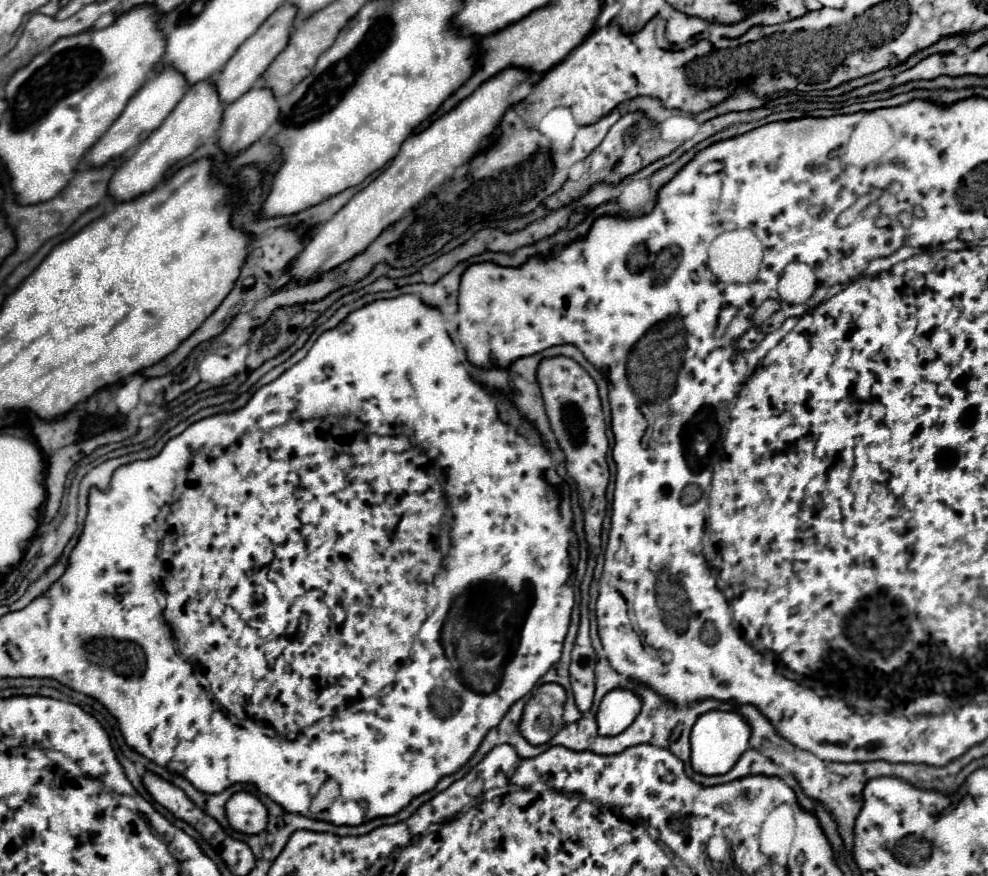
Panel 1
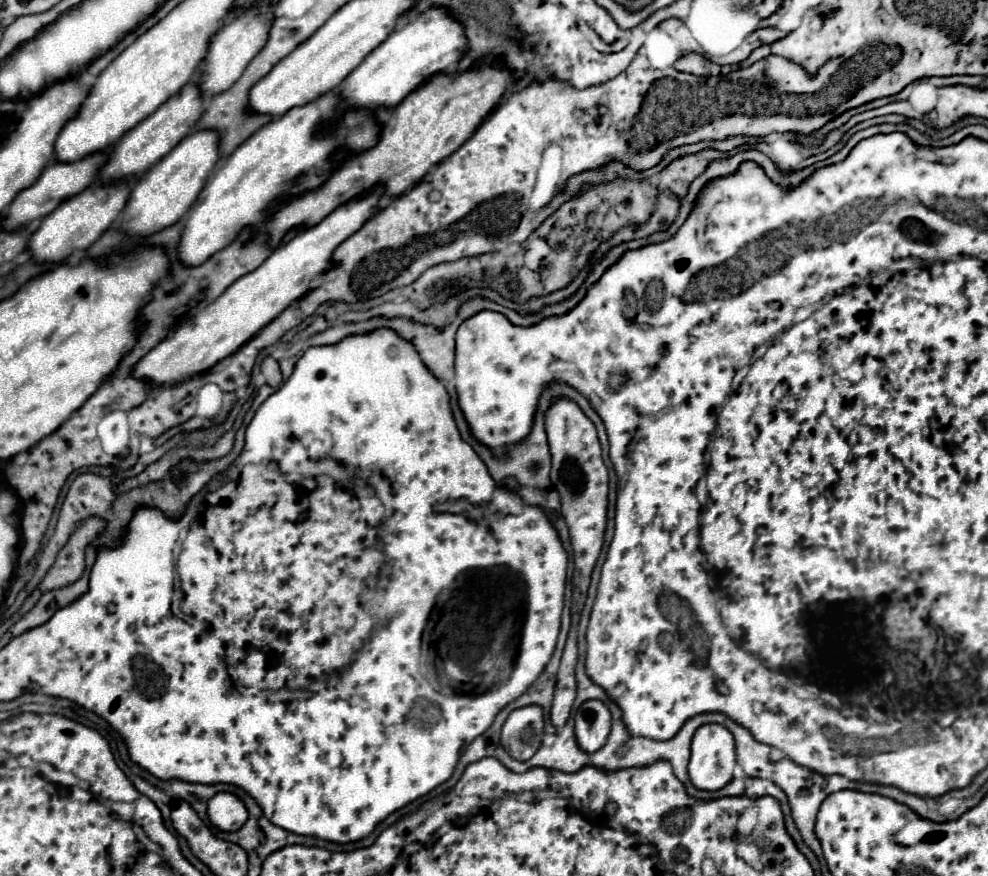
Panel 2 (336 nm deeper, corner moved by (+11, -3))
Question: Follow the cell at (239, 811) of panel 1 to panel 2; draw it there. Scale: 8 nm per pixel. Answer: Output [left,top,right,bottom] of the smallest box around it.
[208,793,248,831]

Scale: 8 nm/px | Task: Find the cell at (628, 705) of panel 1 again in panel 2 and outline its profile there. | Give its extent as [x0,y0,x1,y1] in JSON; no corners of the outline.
[574,699,612,753]

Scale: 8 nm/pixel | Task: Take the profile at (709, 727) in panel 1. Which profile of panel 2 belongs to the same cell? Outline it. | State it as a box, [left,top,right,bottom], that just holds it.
[688,723,736,791]

